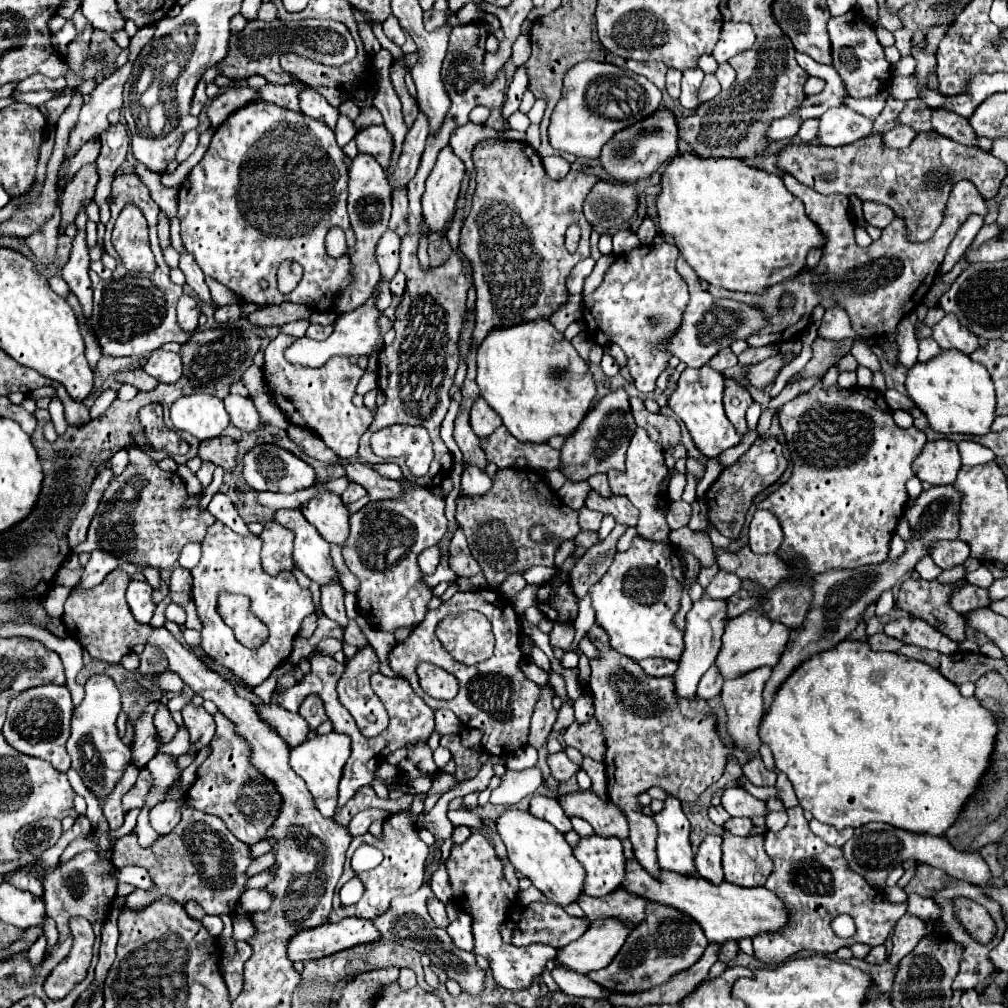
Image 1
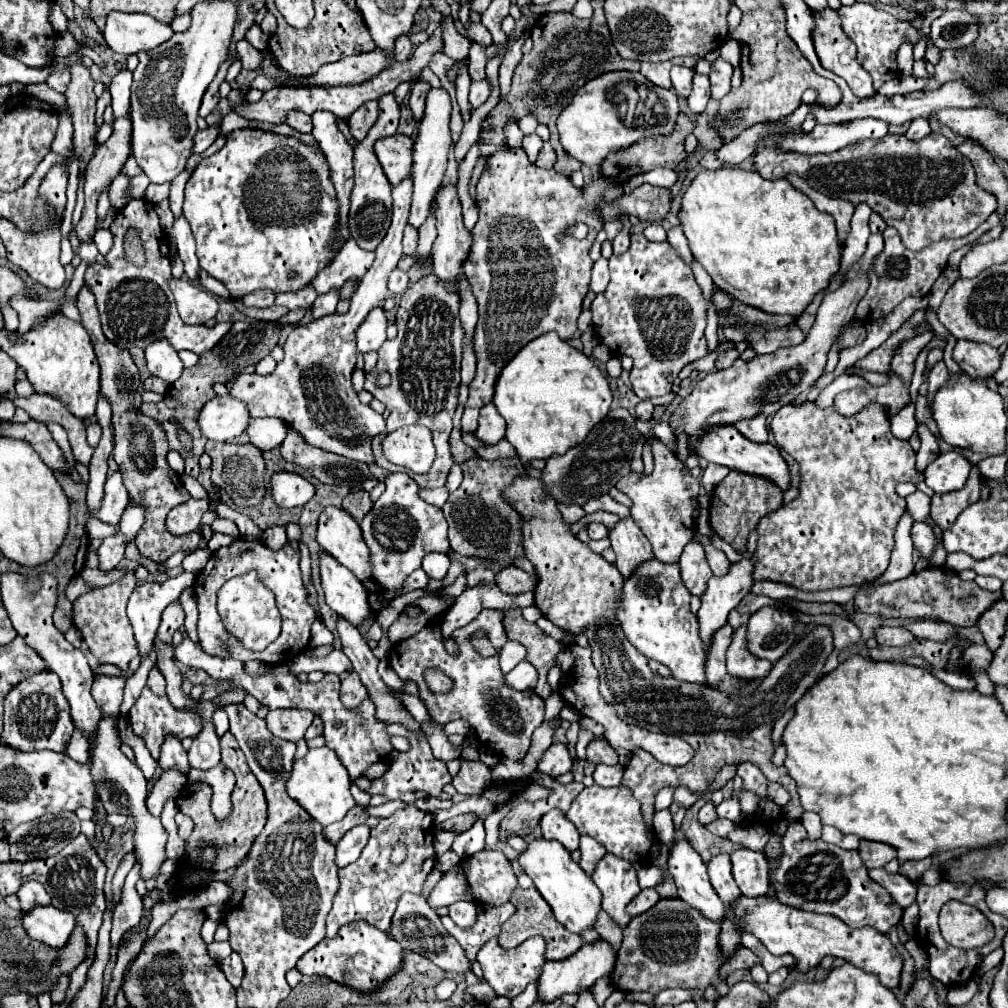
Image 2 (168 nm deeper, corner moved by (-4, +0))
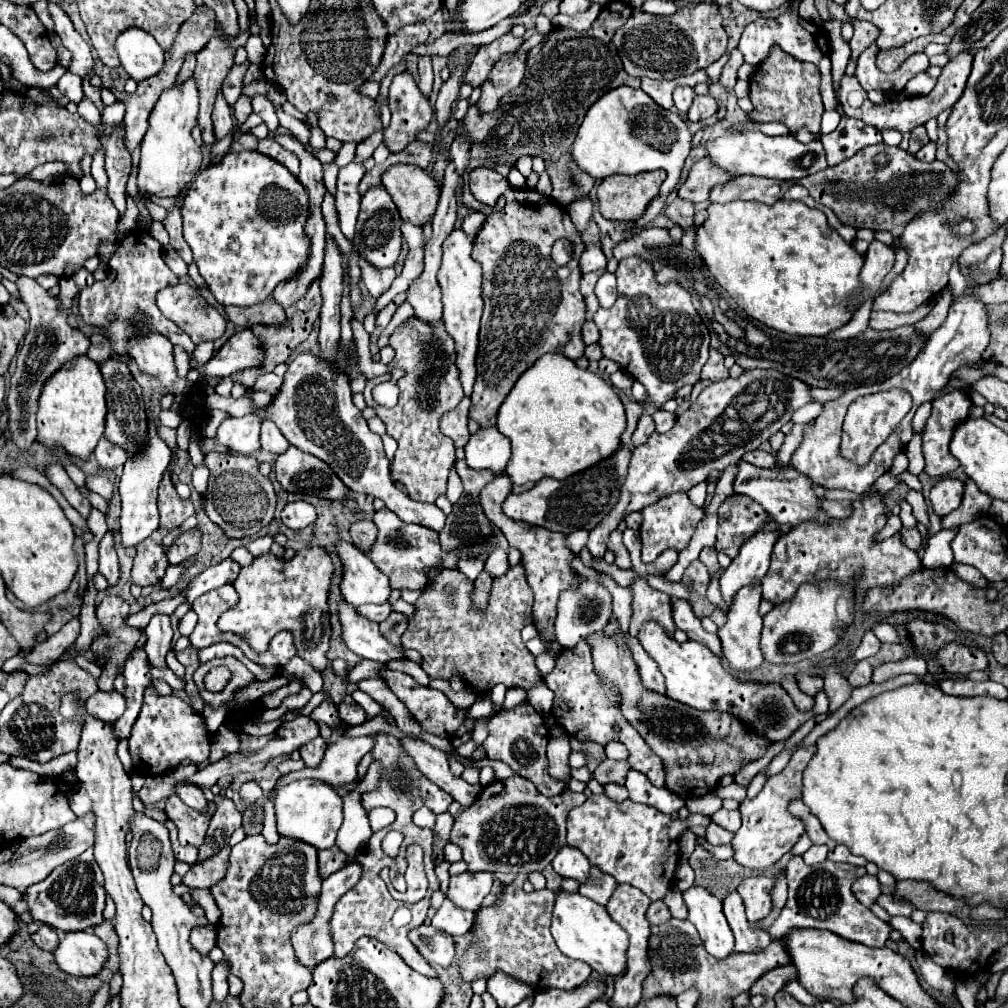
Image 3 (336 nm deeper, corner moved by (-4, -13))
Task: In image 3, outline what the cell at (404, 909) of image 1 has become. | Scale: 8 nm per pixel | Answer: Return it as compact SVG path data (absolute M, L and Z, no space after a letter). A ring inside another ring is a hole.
M422 925L410 933L410 939L430 965L448 967L454 961L454 939L446 931Z

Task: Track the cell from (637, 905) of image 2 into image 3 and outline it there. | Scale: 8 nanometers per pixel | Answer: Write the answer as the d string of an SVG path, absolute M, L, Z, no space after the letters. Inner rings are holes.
M654 901L654 903L650 905L650 909L648 909L648 921L650 921L652 925L666 923L670 917L672 917L672 915L670 915L670 909L666 907L664 901Z

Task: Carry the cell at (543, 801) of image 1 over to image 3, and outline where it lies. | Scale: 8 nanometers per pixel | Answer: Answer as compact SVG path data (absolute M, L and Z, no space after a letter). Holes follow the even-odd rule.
M562 847L558 851L558 855L552 861L554 871L560 877L568 877L568 879L576 879L580 885L586 883L588 875L590 875L590 863L588 859L574 847Z

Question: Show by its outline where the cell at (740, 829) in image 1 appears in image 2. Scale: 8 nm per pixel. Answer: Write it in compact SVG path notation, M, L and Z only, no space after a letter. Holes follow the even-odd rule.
M718 818L718 820L714 820L712 824L708 824L706 826L712 834L716 834L716 836L728 836L734 828L736 828L736 824L732 822L732 820L722 820L722 818Z

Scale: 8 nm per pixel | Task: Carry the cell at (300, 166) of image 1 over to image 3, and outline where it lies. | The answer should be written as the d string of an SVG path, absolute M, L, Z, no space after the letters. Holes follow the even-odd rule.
M258 151L228 153L220 165L206 167L192 181L182 205L184 239L194 253L200 275L220 305L248 307L262 303L280 281L290 279L308 261L310 239L304 233L306 219L308 195L304 187L284 165Z

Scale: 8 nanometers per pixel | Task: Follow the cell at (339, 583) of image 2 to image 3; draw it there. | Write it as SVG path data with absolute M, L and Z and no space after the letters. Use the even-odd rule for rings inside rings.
M342 601L340 605L340 623L344 631L344 641L350 651L360 655L362 659L370 659L382 665L390 661L406 661L406 653L402 647L388 643L378 631L378 623L368 621L356 613L356 609Z

